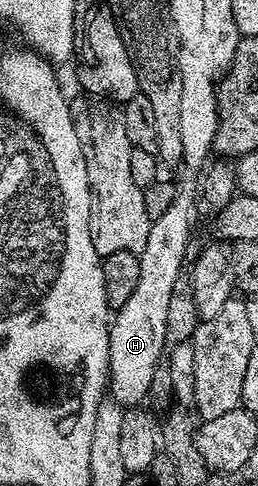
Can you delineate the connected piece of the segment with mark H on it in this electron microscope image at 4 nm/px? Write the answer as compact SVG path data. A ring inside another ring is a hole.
M140 268L139 283L135 286L135 290L131 294L131 298L125 300L123 305L120 307L119 316L114 317L114 320L110 323L109 329L109 379L107 381L107 386L109 389L109 394L112 399L117 400L122 406L137 406L140 405L141 401L146 394L152 391L154 374L157 372L157 365L162 361L163 356L161 356L163 350L166 351L167 345L165 342L166 338L166 320L167 311L170 309L171 298L173 297L174 284L178 277L182 275L183 270L180 268Z

